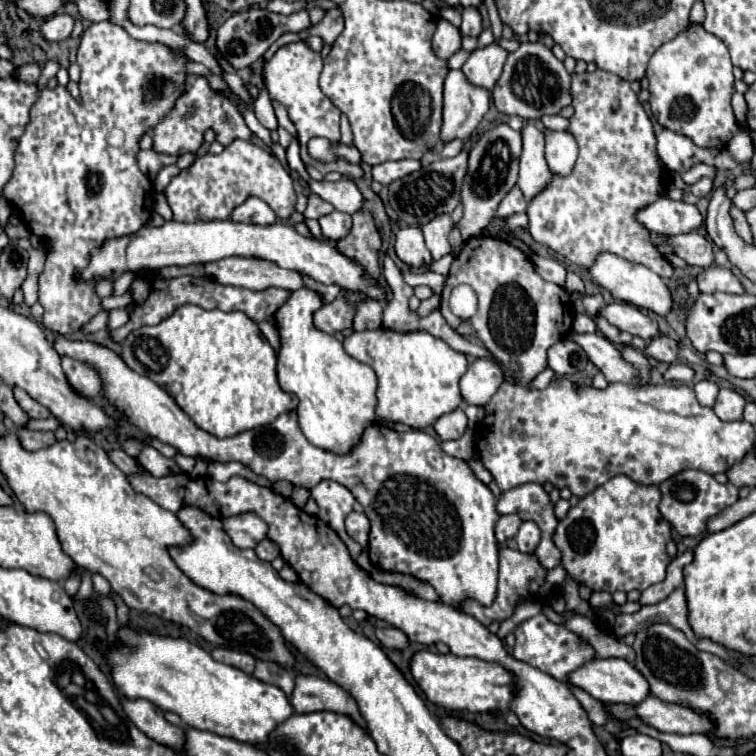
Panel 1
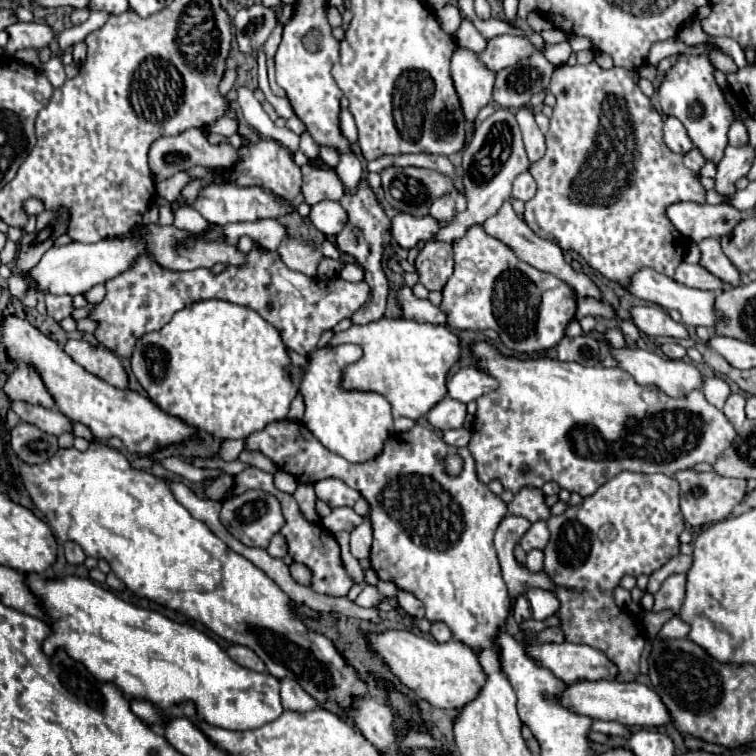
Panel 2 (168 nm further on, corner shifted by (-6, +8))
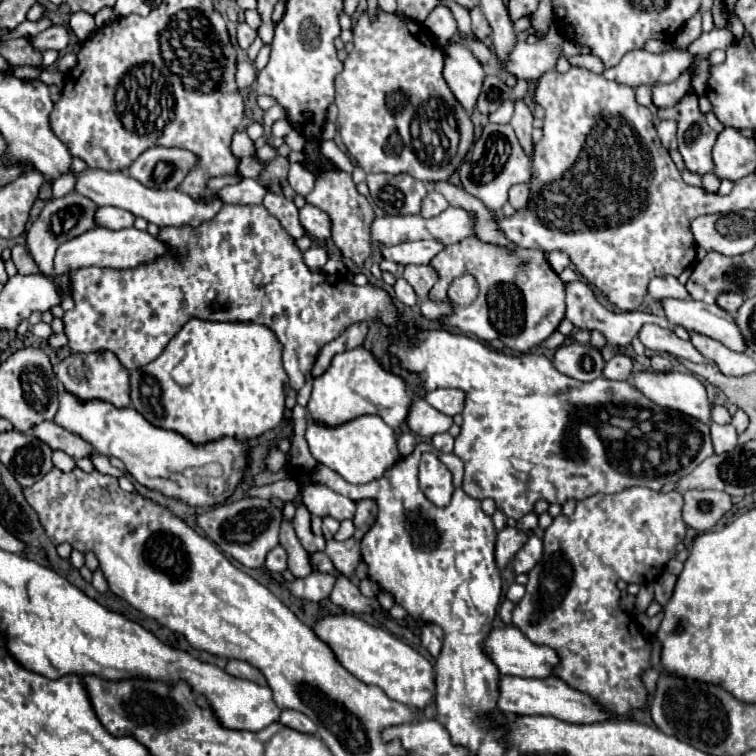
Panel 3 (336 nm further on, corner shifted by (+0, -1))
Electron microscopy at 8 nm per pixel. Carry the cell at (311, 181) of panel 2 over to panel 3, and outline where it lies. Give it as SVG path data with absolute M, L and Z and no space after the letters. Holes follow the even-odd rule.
M292 164L290 174L288 174L288 182L296 190L296 194L306 198L314 190L316 176L310 170L306 170L302 164Z

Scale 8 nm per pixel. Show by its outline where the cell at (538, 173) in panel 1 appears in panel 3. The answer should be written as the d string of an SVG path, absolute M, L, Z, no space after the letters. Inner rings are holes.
M520 100L520 102L516 102L516 106L514 106L516 110L514 110L514 116L512 116L512 120L510 120L510 126L514 128L514 132L516 132L516 136L518 136L518 142L520 142L520 146L524 148L524 152L530 156L532 154L532 150L534 150L534 142L532 142L532 112L530 112L530 108L526 106L526 102L524 100Z

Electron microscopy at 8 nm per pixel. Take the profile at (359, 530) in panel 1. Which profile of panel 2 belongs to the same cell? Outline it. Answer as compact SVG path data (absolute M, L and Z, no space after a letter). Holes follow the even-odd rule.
M338 507L332 509L332 513L328 517L322 519L322 525L326 529L330 529L330 533L338 533L338 531L352 531L356 525L362 523L364 517L356 515L352 507Z

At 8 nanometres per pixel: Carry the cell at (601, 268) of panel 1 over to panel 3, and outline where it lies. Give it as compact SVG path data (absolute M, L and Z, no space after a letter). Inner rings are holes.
M664 298L660 300L666 318L670 322L670 328L676 326L686 328L688 332L704 334L708 338L714 338L728 346L730 350L744 352L744 338L740 338L740 330L734 322L734 316L722 310L716 304L706 304L700 300L674 300Z

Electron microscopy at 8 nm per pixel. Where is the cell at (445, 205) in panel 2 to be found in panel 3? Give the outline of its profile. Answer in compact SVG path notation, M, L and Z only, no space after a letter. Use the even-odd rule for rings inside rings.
M428 190L428 198L424 200L424 206L422 206L422 216L424 218L434 218L434 216L438 216L440 212L444 212L448 208L448 202L446 202L446 198L442 196L442 194L438 194L436 190Z

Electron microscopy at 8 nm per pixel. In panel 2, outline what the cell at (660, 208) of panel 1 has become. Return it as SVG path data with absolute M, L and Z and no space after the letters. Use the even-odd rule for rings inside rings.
M686 201L670 205L666 213L672 225L694 243L700 243L706 237L718 239L730 235L732 229L744 219L744 213L728 203L698 205Z

